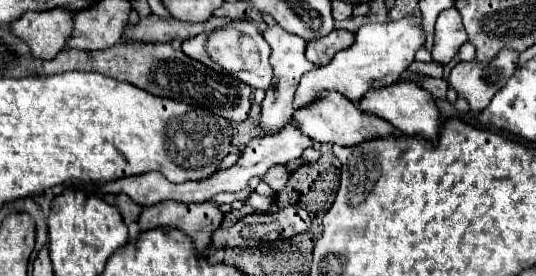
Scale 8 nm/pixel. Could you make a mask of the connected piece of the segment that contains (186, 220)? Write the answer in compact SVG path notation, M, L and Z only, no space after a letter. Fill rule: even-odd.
M163 202L155 206L147 206L139 216L139 230L151 228L179 228L191 236L197 246L197 252L203 252L211 244L213 232L223 222L223 210L215 202L201 202L201 204L185 204L185 202Z

